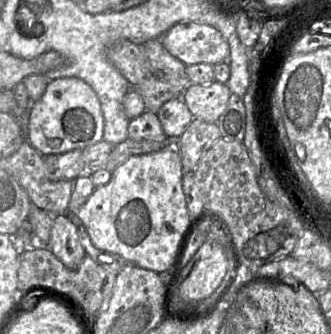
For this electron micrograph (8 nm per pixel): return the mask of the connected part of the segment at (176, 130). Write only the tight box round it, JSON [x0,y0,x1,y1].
[157,98,194,141]

